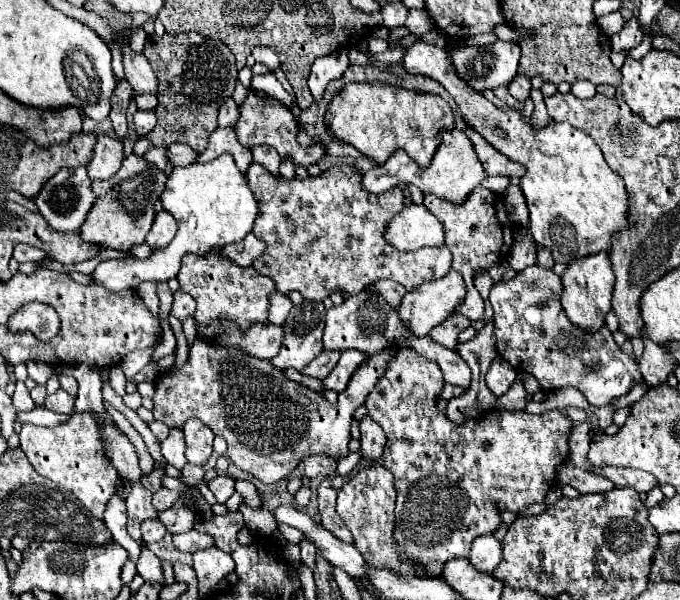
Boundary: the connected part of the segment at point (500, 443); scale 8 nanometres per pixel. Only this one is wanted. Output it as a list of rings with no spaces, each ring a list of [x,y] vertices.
[[[400,349],[376,389],[366,397],[368,415],[384,429],[386,447],[378,465],[386,467],[396,481],[396,531],[400,557],[414,559],[428,567],[428,575],[436,577],[454,557],[468,557],[472,541],[480,535],[494,533],[502,523],[500,513],[518,513],[534,503],[542,503],[552,487],[558,485],[556,473],[568,455],[570,421],[562,419],[562,411],[532,415],[528,411],[488,409],[476,419],[454,423],[446,411],[438,409],[440,389],[444,387],[442,371],[436,363],[420,357],[412,349]]]

